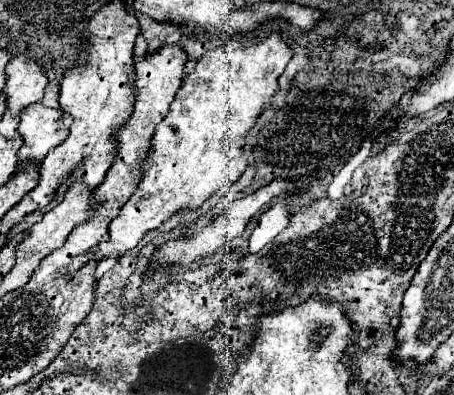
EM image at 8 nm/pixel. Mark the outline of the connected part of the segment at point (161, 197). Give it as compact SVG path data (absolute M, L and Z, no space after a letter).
M271 34L263 42L251 48L235 48L223 46L217 50L209 50L195 66L195 70L185 78L185 84L179 88L175 102L171 104L169 114L161 120L151 140L151 150L141 162L143 176L131 194L131 198L121 206L115 220L109 224L109 240L97 244L93 252L77 256L69 264L69 272L77 272L89 260L103 260L109 256L121 256L129 248L135 248L137 242L143 238L145 232L159 228L173 212L181 208L199 208L215 190L221 186L233 184L245 170L247 160L241 154L241 146L245 144L245 134L255 124L257 116L261 114L263 106L271 102L271 96L279 90L277 78L283 74L285 66L289 64L293 52L281 40L279 34Z

